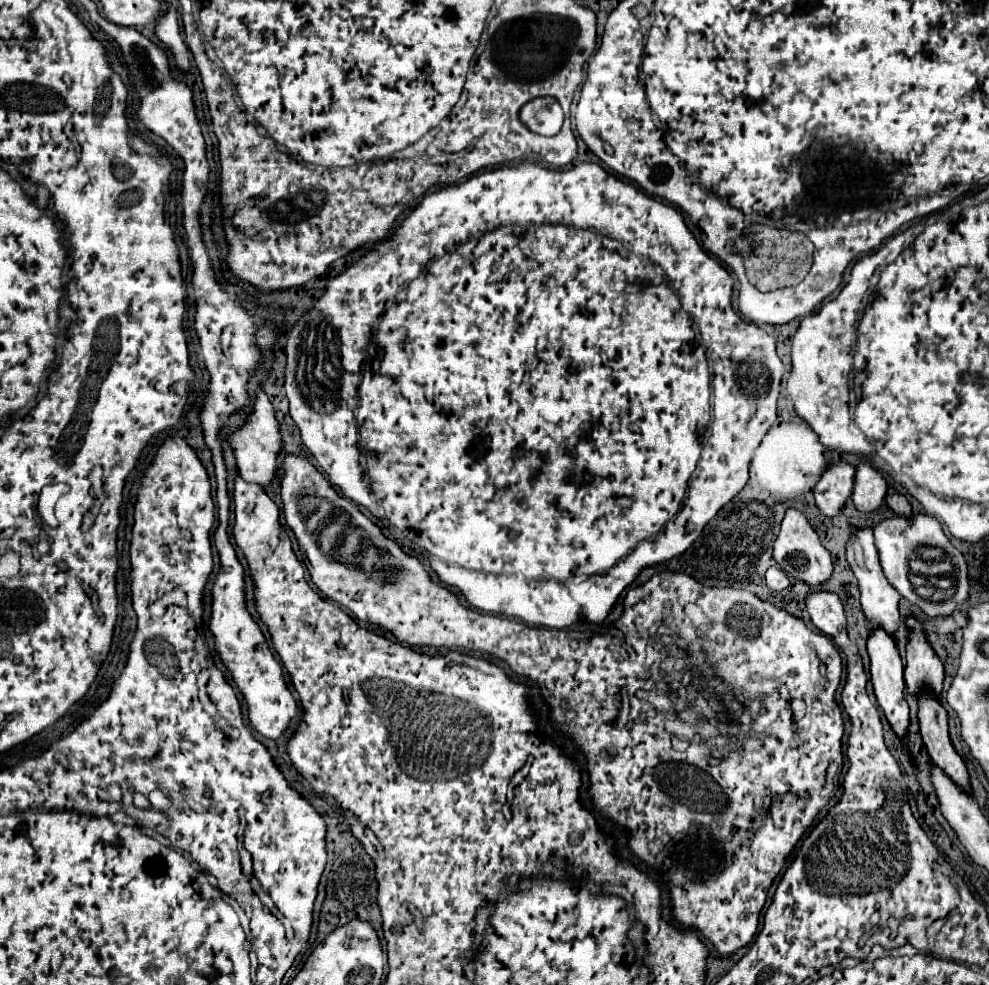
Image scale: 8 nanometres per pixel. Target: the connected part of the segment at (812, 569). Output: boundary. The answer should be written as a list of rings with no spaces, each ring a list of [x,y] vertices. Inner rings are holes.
[[[797,508],[785,510],[779,536],[775,538],[775,544],[773,544],[773,558],[779,564],[779,568],[783,572],[787,572],[787,576],[797,578],[801,582],[807,582],[809,586],[819,586],[833,572],[833,562],[829,560],[827,548],[821,544],[819,534],[813,530],[813,526],[805,518],[805,514]]]

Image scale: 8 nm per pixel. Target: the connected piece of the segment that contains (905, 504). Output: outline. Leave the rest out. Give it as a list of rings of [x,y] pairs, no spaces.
[[[889,490],[887,492],[887,506],[897,514],[897,516],[903,516],[903,518],[911,518],[911,504],[909,504],[909,500],[903,496],[903,494],[899,494],[899,492],[895,492],[895,490]]]

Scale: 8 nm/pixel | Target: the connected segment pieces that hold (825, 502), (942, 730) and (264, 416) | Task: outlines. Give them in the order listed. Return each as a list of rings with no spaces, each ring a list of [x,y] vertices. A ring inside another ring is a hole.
[[[839,462],[829,466],[813,490],[819,512],[827,518],[839,516],[845,508],[845,502],[851,498],[853,484],[855,484],[855,468],[851,464]]]
[[[933,694],[919,696],[919,726],[921,726],[921,736],[923,736],[931,762],[935,766],[939,766],[951,778],[951,782],[955,782],[955,786],[959,786],[959,790],[973,796],[967,766],[949,740],[947,712],[935,700]]]
[[[263,390],[257,392],[257,400],[255,400],[255,408],[253,414],[249,416],[249,422],[235,432],[229,438],[235,456],[237,456],[237,466],[239,466],[239,474],[245,482],[249,484],[257,484],[261,488],[269,488],[273,484],[275,472],[277,472],[277,458],[283,450],[283,438],[281,438],[281,424],[275,418],[271,400],[267,398],[267,394]]]

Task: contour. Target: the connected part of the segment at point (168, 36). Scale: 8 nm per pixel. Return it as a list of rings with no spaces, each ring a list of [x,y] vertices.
[[[169,10],[165,14],[165,18],[161,18],[157,22],[157,38],[171,48],[173,56],[175,56],[175,62],[181,70],[189,70],[189,52],[187,52],[187,46],[185,42],[181,40],[181,34],[179,34],[179,24],[177,24],[177,12],[175,10]]]

